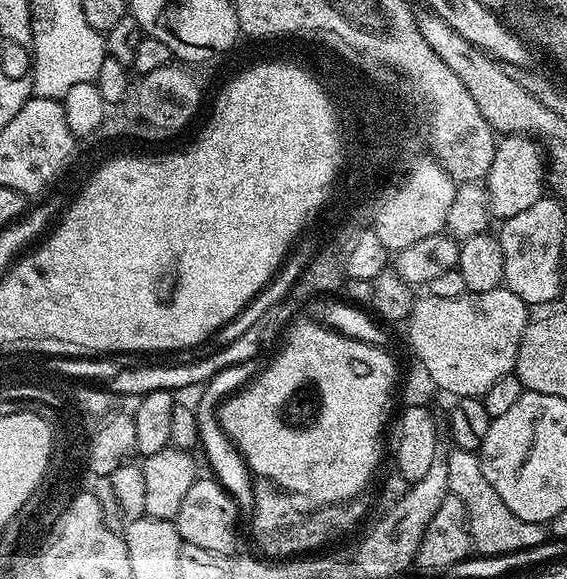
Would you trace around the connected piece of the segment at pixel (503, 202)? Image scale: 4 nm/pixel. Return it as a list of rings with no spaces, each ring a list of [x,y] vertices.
[[[525,133],[503,136],[494,146],[492,167],[486,172],[484,184],[486,198],[490,200],[490,212],[495,218],[520,215],[520,211],[532,207],[532,203],[542,198],[548,185],[548,162],[541,144]]]

